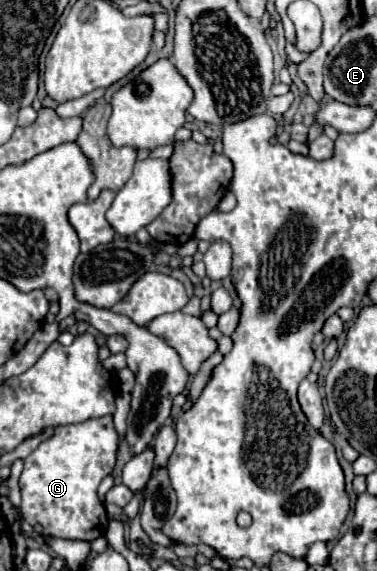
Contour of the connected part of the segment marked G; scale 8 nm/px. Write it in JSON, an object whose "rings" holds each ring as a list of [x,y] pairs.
{"rings":[[[112,415],[56,427],[52,437],[44,439],[24,461],[24,471],[20,475],[24,519],[32,527],[40,525],[42,533],[52,537],[80,541],[102,537],[108,525],[108,513],[96,489],[100,481],[112,473],[116,449],[118,433]]]}

